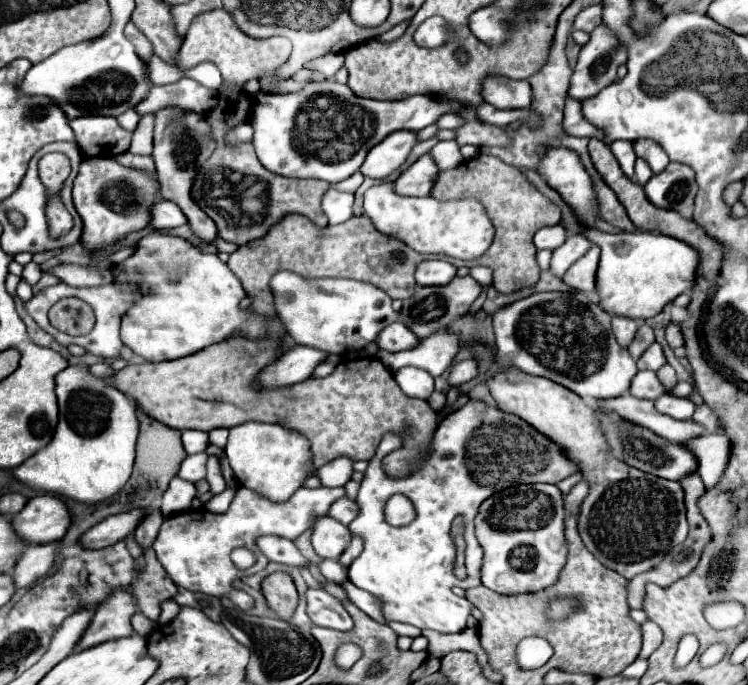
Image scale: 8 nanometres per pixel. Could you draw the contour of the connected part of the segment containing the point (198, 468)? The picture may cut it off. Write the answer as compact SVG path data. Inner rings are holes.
M196 453L196 455L188 455L182 465L180 465L180 473L178 477L190 481L190 483L196 483L200 479L204 479L206 475L206 459L208 455L206 453Z

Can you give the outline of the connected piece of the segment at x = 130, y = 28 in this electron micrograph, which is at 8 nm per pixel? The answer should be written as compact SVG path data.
M128 23L126 25L126 29L124 29L124 35L126 35L126 39L136 47L136 55L148 65L150 63L150 57L154 55L154 51L152 51L152 45L148 45L148 39L132 25L132 23Z

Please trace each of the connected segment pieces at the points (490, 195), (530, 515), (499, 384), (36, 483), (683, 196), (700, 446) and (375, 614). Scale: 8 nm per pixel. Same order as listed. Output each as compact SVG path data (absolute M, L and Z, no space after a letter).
M478 155L456 169L442 171L434 185L434 197L438 199L458 199L476 197L488 211L492 225L496 227L496 237L488 251L480 257L480 265L496 271L496 289L500 293L514 293L522 287L534 287L540 269L536 265L536 247L532 243L534 233L546 225L558 225L562 221L560 205L552 203L544 193L540 193L528 179L514 167L498 161L492 155Z
M516 485L488 497L474 519L476 537L484 549L482 585L502 595L542 591L554 585L566 563L564 507L556 485Z
M518 369L498 373L490 377L486 385L502 411L518 415L556 443L560 451L578 465L578 471L590 487L580 505L578 533L586 549L598 557L604 567L632 579L656 569L672 547L684 543L688 523L682 485L678 481L646 475L610 457L610 449L606 449L598 425L594 425L594 409L588 407L582 397L550 379L526 375Z
M70 365L56 375L56 397L60 405L60 423L50 445L46 445L46 449L40 449L36 457L30 457L26 463L14 467L12 477L22 485L38 489L42 493L52 493L56 497L82 505L98 505L114 497L130 479L134 465L134 445L138 437L136 403L126 399L124 393L110 387L104 379L92 377L88 373L88 367L78 365Z
M670 163L662 173L652 175L644 185L646 197L660 209L672 209L678 213L692 211L698 185L694 171L684 163Z
M702 435L694 441L688 441L686 447L698 457L698 475L702 477L706 489L714 489L728 465L732 453L732 441L728 435Z
M350 581L342 583L341 587L350 593L352 603L354 603L356 607L360 607L366 615L370 615L370 617L372 617L374 621L378 621L378 623L388 623L388 621L384 619L384 613L382 613L382 601L380 601L376 595L372 595L372 593L368 593L368 591L364 591L364 589L358 589L358 587L352 585Z

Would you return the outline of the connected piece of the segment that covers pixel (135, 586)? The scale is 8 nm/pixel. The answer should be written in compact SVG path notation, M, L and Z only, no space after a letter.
M152 547L144 551L144 563L132 583L132 593L138 599L138 609L155 623L160 615L160 603L176 595L176 585L170 581Z

